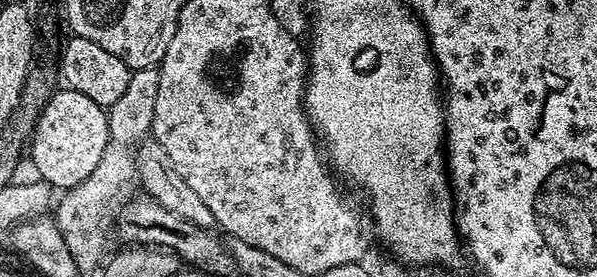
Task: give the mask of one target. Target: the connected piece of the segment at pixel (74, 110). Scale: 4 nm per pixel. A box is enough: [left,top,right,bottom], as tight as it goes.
[29,88,109,191]

